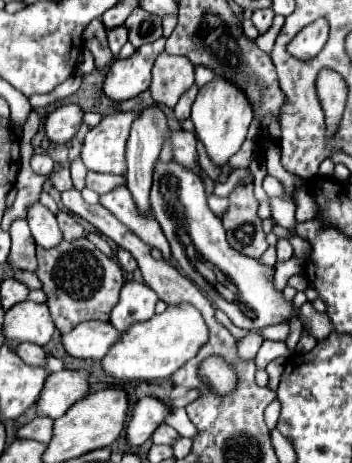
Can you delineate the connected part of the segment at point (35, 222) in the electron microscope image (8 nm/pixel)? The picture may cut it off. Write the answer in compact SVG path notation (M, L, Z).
M41 203L29 205L27 223L29 223L29 229L31 229L35 243L45 247L45 249L59 245L59 241L63 239L59 227L57 227L55 215L51 211L47 211L47 207L43 207Z

